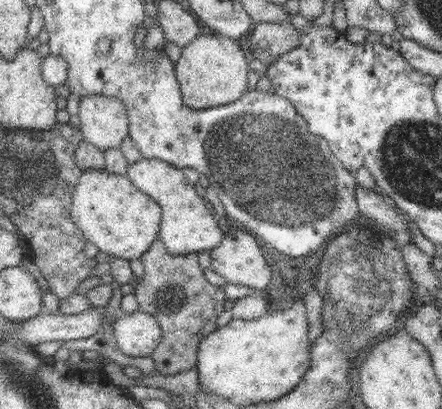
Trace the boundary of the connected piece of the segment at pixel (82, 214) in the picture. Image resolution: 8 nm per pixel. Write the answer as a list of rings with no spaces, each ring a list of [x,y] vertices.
[[[108,170],[85,171],[77,186],[73,218],[90,240],[92,250],[101,249],[115,258],[134,260],[141,258],[160,237],[161,205],[129,179]]]

